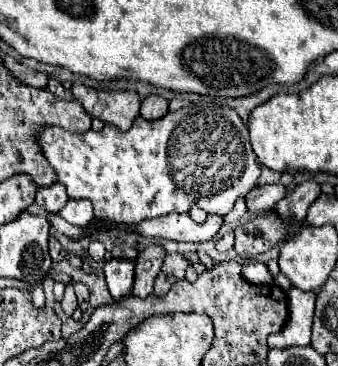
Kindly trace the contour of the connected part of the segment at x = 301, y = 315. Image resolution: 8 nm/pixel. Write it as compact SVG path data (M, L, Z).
M288 290L288 324L280 334L268 336L270 348L290 348L290 346L308 346L312 334L312 316L314 316L314 292Z

